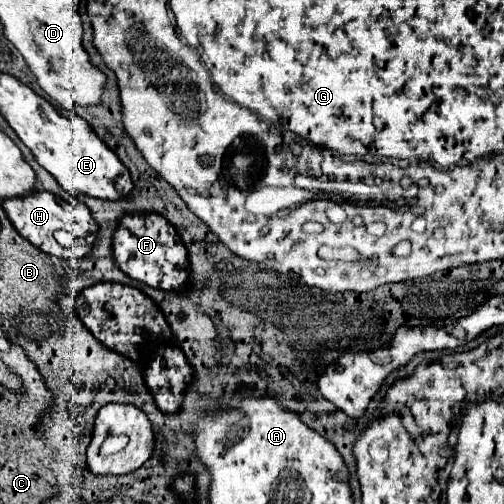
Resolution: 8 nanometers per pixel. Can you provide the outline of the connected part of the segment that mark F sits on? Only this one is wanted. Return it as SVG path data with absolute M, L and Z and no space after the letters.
M129 213L117 221L117 229L113 231L113 259L115 265L129 277L135 277L155 289L183 289L189 273L185 245L181 245L177 229L157 213Z

